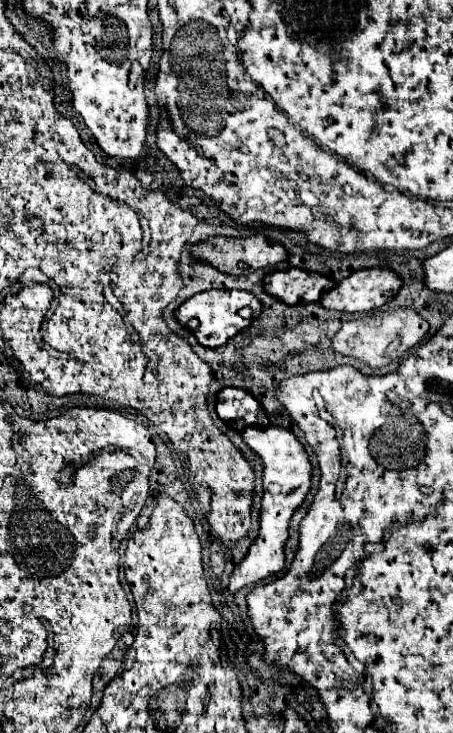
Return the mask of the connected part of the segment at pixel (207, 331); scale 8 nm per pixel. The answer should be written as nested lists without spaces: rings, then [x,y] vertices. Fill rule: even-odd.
[[[211,290],[211,292],[199,292],[199,294],[191,296],[173,314],[181,326],[185,326],[189,332],[193,332],[193,336],[197,338],[197,342],[201,346],[219,348],[229,338],[233,338],[237,332],[241,332],[243,328],[249,326],[247,318],[239,316],[241,308],[251,308],[253,318],[257,318],[259,300],[251,292],[243,292],[243,290]]]

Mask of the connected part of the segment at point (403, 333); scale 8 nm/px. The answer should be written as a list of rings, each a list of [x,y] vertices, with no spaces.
[[[397,308],[397,310],[385,310],[385,312],[369,312],[367,316],[359,320],[345,322],[341,330],[333,336],[331,346],[335,352],[357,358],[365,362],[371,368],[383,368],[391,360],[399,360],[407,350],[419,346],[423,338],[427,336],[429,324],[425,318],[421,318],[411,308]]]

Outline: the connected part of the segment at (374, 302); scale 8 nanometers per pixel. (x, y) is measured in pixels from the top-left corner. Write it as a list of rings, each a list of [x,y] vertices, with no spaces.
[[[387,268],[357,270],[335,284],[319,304],[339,312],[369,312],[389,302],[401,288],[401,280]]]

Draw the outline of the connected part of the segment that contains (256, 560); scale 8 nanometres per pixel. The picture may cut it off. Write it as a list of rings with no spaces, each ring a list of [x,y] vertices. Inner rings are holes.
[[[279,426],[267,428],[247,428],[241,432],[243,442],[261,458],[263,464],[263,496],[261,496],[261,514],[259,514],[259,536],[249,546],[245,558],[235,566],[227,590],[235,594],[243,586],[251,586],[263,578],[269,578],[283,570],[285,552],[283,546],[287,542],[289,520],[293,512],[303,504],[309,488],[311,488],[311,464],[293,432],[283,430]]]

